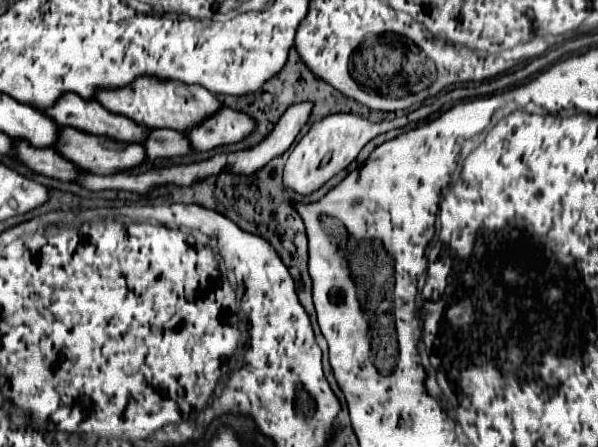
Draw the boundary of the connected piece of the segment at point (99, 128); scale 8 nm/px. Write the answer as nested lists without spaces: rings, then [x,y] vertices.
[[[63,93],[49,109],[43,109],[43,115],[51,117],[59,127],[75,127],[93,135],[115,137],[117,141],[139,143],[139,133],[143,133],[143,125],[109,113],[95,99],[83,99],[77,93]]]

